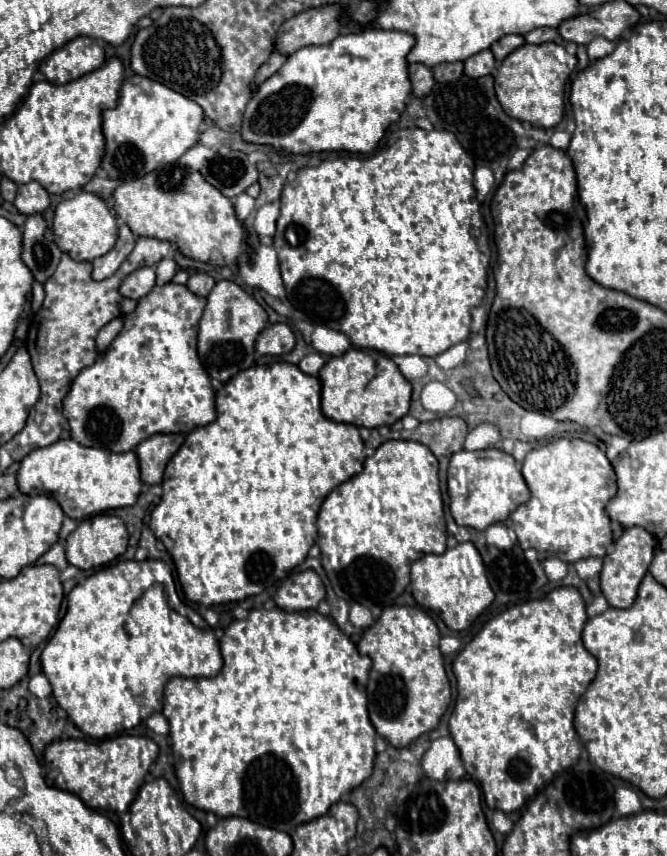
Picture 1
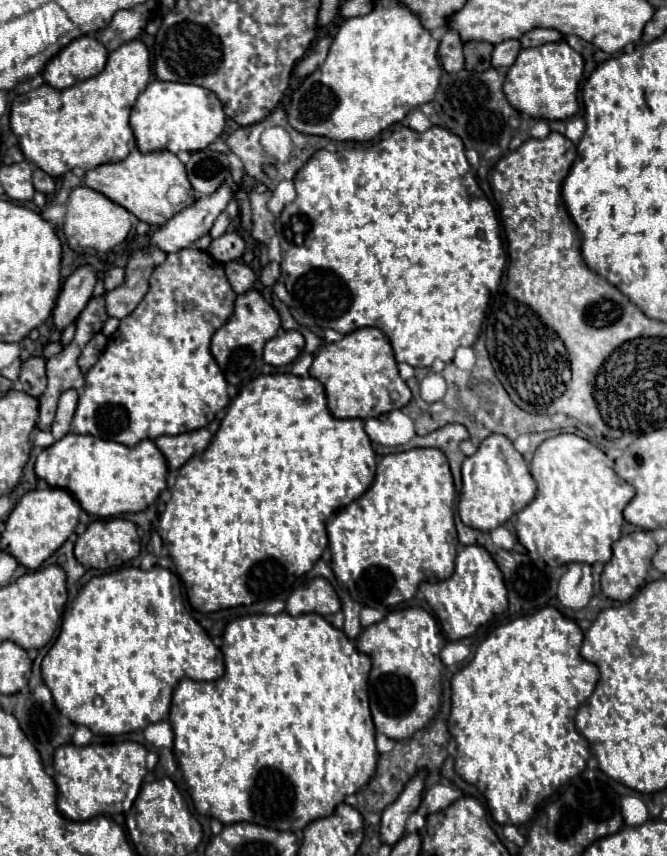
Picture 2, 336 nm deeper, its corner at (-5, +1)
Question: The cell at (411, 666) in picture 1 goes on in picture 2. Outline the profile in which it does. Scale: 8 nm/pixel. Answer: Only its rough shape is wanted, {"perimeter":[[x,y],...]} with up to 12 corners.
{"perimeter":[[422,608],[358,636],[378,734],[412,738],[440,710],[446,638]]}

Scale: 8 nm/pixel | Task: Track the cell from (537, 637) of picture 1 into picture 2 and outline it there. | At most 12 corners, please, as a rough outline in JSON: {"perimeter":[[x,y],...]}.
{"perimeter":[[556,608],[452,678],[454,770],[522,826],[584,770],[598,668]]}

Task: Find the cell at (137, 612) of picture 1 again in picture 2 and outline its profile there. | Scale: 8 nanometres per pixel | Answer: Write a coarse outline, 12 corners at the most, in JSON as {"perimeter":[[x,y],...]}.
{"perimeter":[[162,566],[94,576],[42,660],[94,734],[168,720],[222,652]]}

